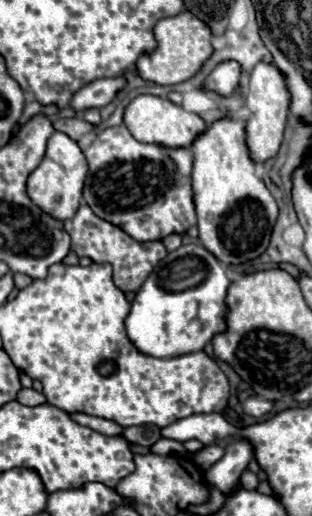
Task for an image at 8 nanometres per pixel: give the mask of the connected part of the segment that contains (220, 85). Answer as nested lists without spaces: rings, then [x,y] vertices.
[[[228,61],[228,63],[222,63],[218,65],[206,79],[206,87],[214,89],[216,93],[222,93],[222,95],[230,95],[236,85],[240,81],[240,65],[236,61]]]

